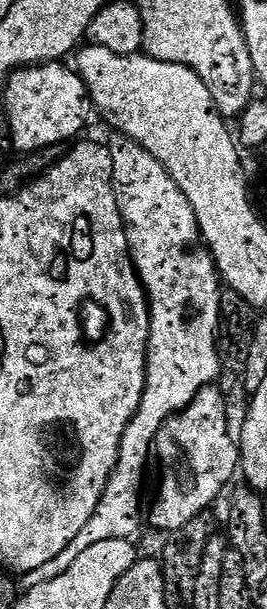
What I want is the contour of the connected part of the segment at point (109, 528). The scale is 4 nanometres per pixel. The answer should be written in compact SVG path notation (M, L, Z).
M122 135L112 136L112 141L109 141L111 158L113 159L113 183L115 184L115 194L117 195L117 203L119 210L123 216L123 227L127 231L127 247L131 251L131 262L135 264L135 272L139 275L139 281L143 284L143 290L147 293L147 300L151 307L151 330L149 331L149 343L147 344L147 382L145 383L145 391L143 398L139 404L138 411L133 415L133 419L125 427L125 435L121 439L121 447L119 448L119 461L115 464L115 472L111 475L111 481L108 485L111 489L105 487L101 503L97 503L97 511L93 511L93 519L85 523L85 527L78 533L77 538L69 543L68 547L54 559L49 559L49 563L45 563L45 567L37 567L37 571L29 571L22 574L21 585L24 590L37 587L41 583L49 583L49 579L57 579L57 575L61 575L65 571L69 571L69 567L73 567L73 563L77 563L78 556L82 552L89 551L96 543L104 542L105 539L131 539L136 535L142 525L145 525L145 509L143 513L143 472L147 469L147 457L152 456L153 446L155 444L155 436L160 427L175 413L180 413L189 402L200 393L202 389L208 388L219 375L221 370L221 362L219 360L219 346L217 344L217 334L219 331L219 308L221 307L221 278L219 270L215 267L215 260L211 258L211 250L207 248L202 233L199 232L199 224L195 218L193 207L189 203L189 199L185 199L185 195L181 191L181 187L177 187L177 183L169 175L169 171L165 171L165 167L157 159L153 159L153 155L149 155L149 151L145 151L145 147L138 145L133 139Z

